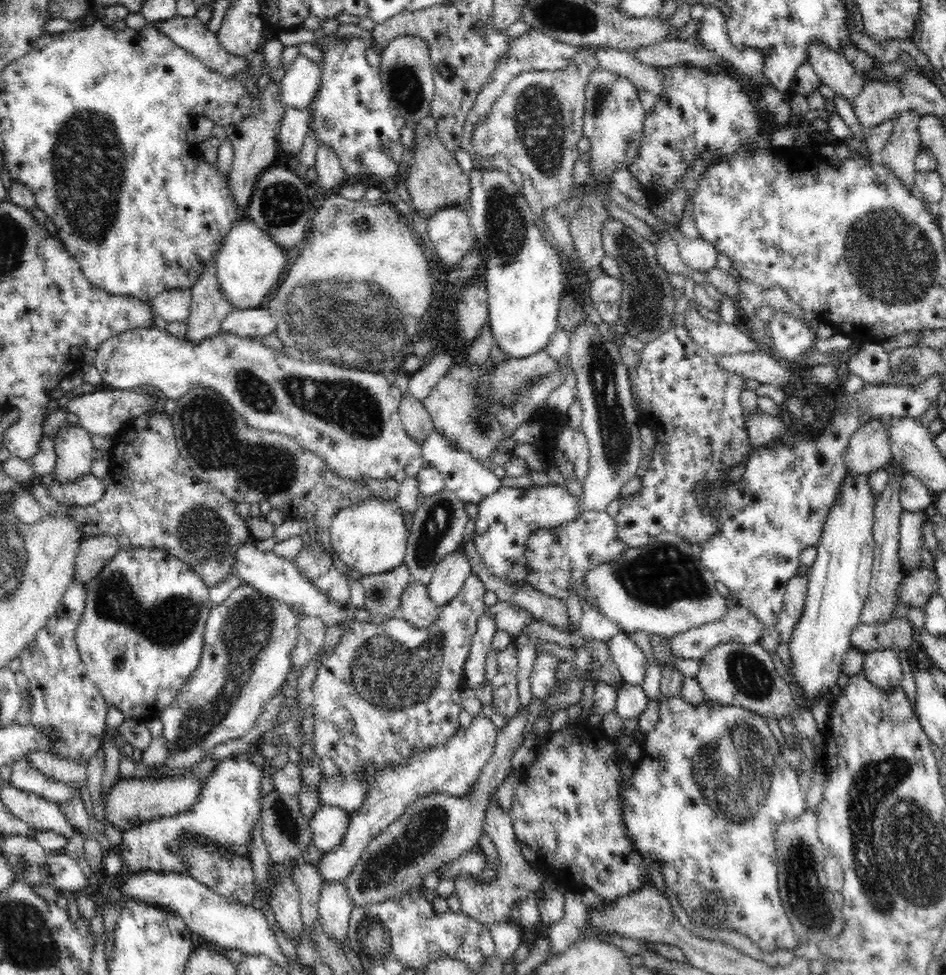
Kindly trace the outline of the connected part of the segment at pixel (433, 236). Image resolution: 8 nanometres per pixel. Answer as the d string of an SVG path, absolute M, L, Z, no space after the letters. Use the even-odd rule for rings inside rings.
M444 207L429 216L426 229L442 270L453 270L464 255L477 247L464 207Z

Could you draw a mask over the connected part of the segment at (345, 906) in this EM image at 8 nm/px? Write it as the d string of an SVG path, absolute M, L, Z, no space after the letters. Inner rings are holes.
M344 883L323 884L319 897L319 920L333 940L344 942L347 938L353 907L355 905L348 898Z

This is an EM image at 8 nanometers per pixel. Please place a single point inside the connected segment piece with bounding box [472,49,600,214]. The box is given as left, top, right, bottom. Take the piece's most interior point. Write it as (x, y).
(536, 122)

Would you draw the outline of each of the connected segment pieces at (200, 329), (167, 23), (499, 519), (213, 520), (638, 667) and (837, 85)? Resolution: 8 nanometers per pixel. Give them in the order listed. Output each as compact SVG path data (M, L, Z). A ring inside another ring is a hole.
M212 257L202 274L191 286L191 308L186 320L186 342L199 343L220 331L220 322L234 311L234 305L218 287L216 258Z
M173 16L154 26L176 46L186 50L204 64L204 67L236 77L250 63L244 57L229 54L220 44L218 37L198 17Z
M532 486L530 488L502 487L478 503L479 516L475 521L473 540L490 573L510 583L529 585L524 550L528 536L538 530L554 532L572 522L580 514L580 504L564 486Z
M162 412L152 416L141 415L127 421L124 427L112 436L112 448L108 452L112 483L107 486L104 496L94 504L60 504L48 493L48 487L43 483L28 483L27 492L38 501L45 513L52 516L69 514L80 524L86 537L108 536L116 539L123 549L165 550L197 571L209 587L234 575L234 552L252 540L246 519L236 513L236 502L202 481L180 455L171 416Z
M620 632L608 640L609 653L622 679L633 686L641 685L646 674L646 657L628 634Z
M812 41L808 48L810 65L816 71L821 82L830 86L836 95L842 95L846 101L850 101L853 110L853 100L864 86L864 80L859 73L854 72L852 64L845 56L830 50L820 41Z

